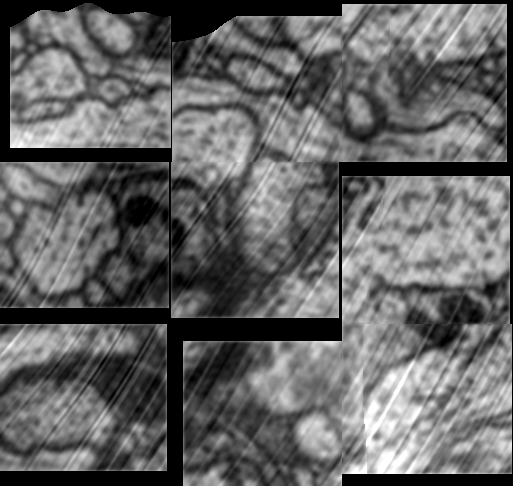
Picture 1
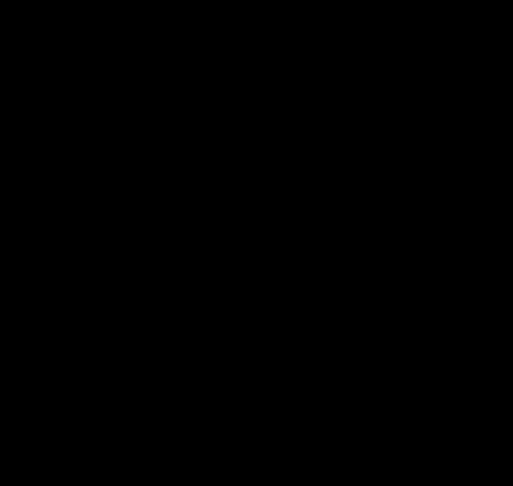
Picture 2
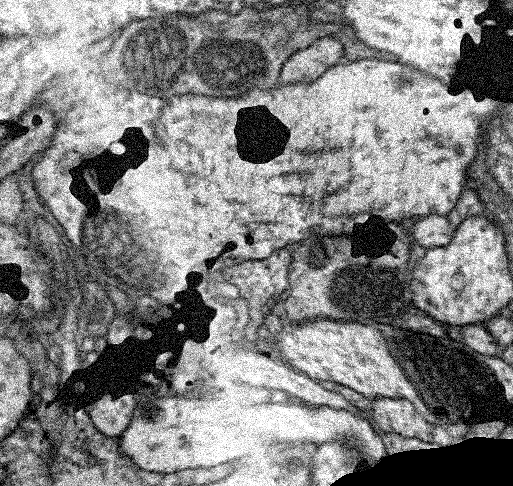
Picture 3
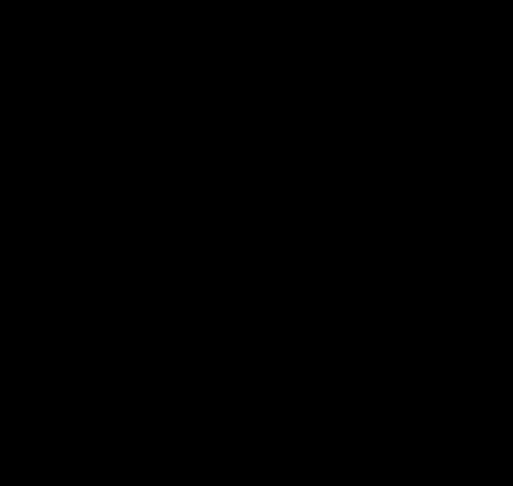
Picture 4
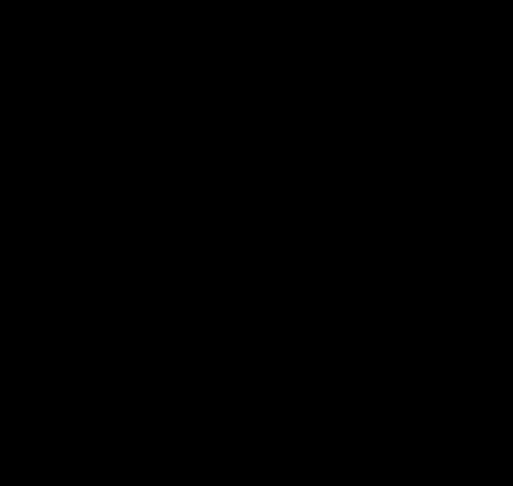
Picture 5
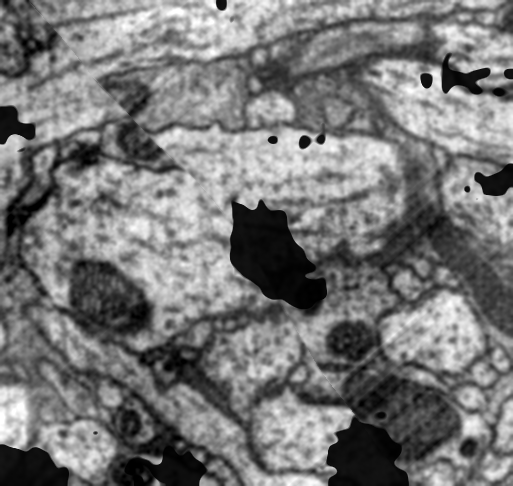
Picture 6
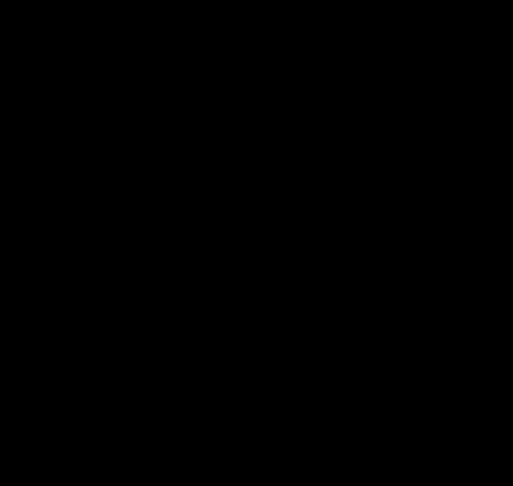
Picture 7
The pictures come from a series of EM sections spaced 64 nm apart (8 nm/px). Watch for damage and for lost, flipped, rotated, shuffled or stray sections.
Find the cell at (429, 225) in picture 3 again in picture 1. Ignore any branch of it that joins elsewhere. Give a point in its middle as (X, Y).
(93, 292)

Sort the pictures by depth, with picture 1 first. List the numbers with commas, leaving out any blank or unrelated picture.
1, 6, 3

